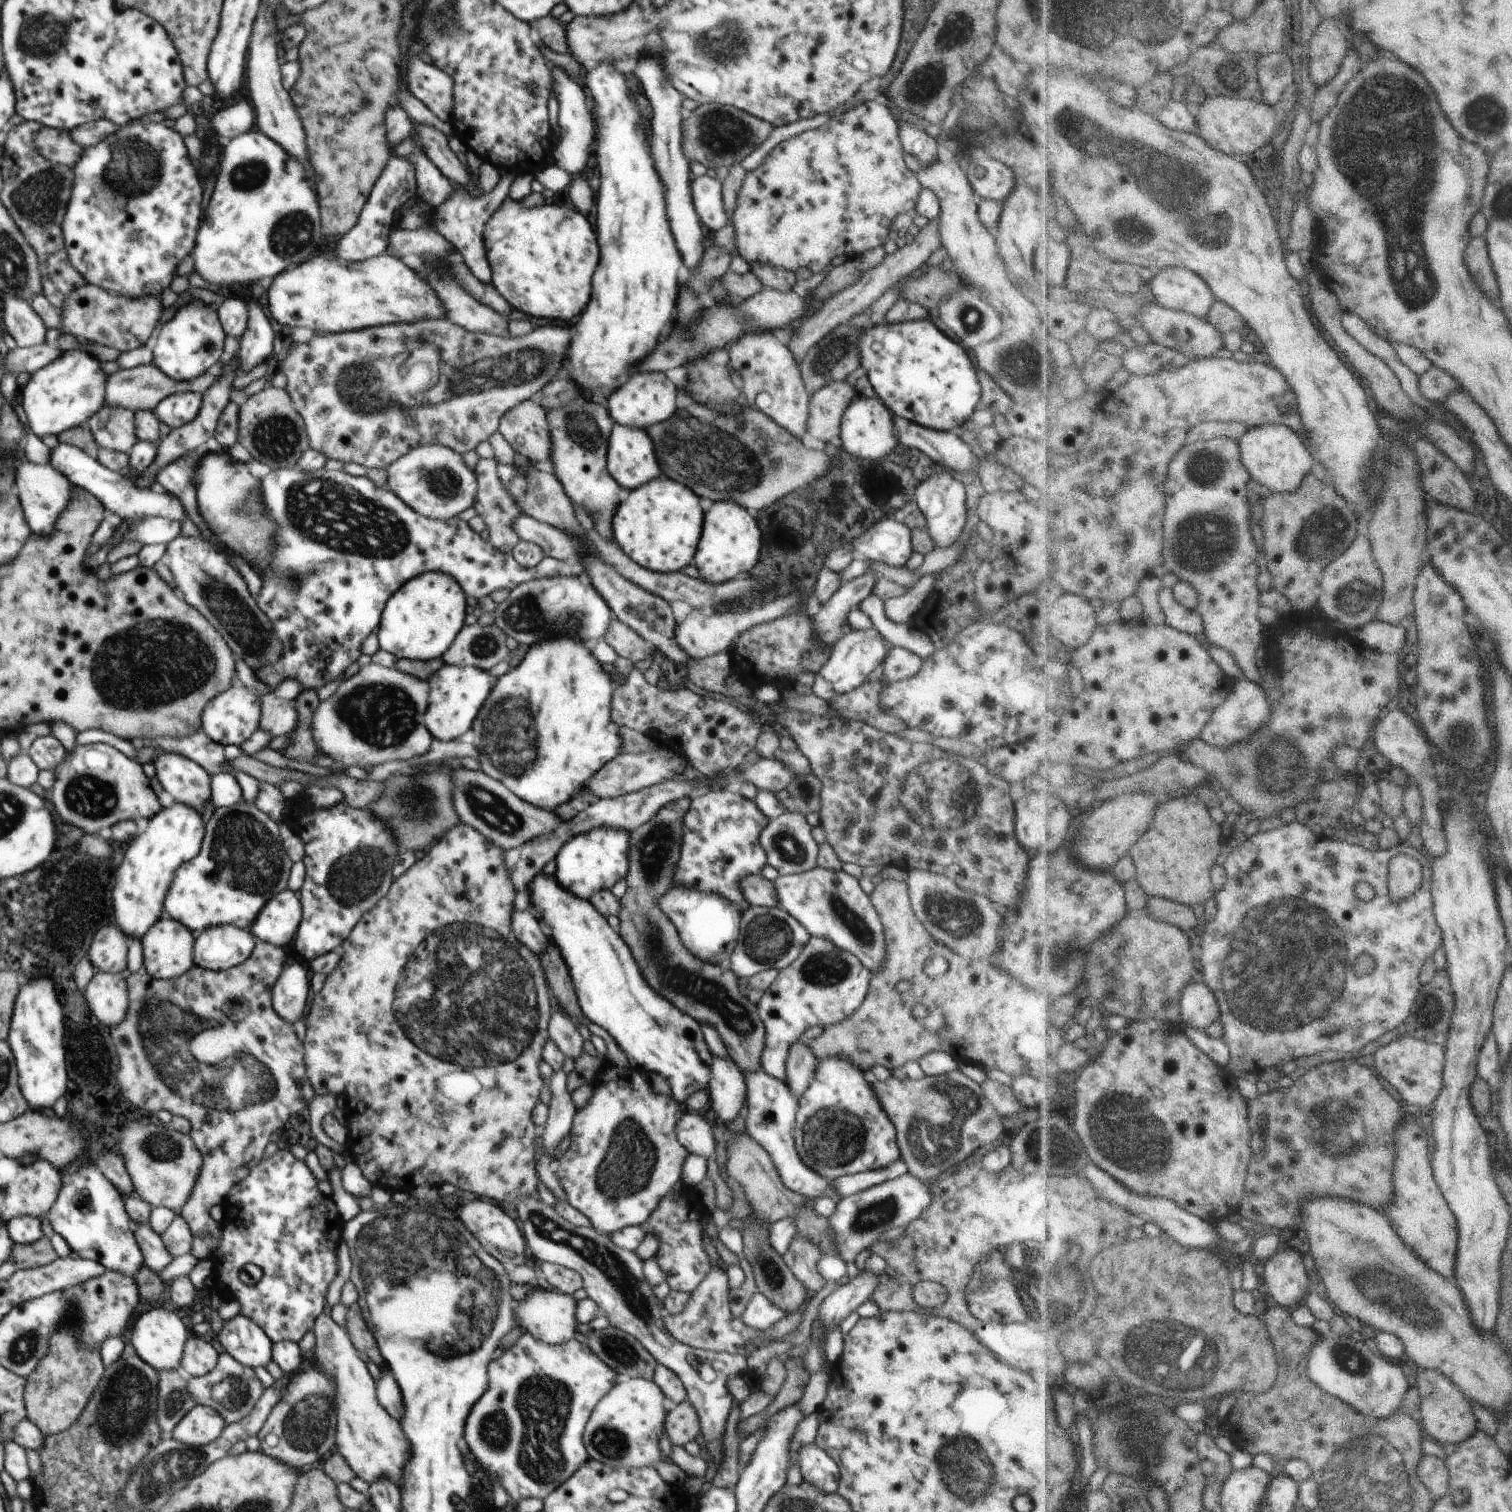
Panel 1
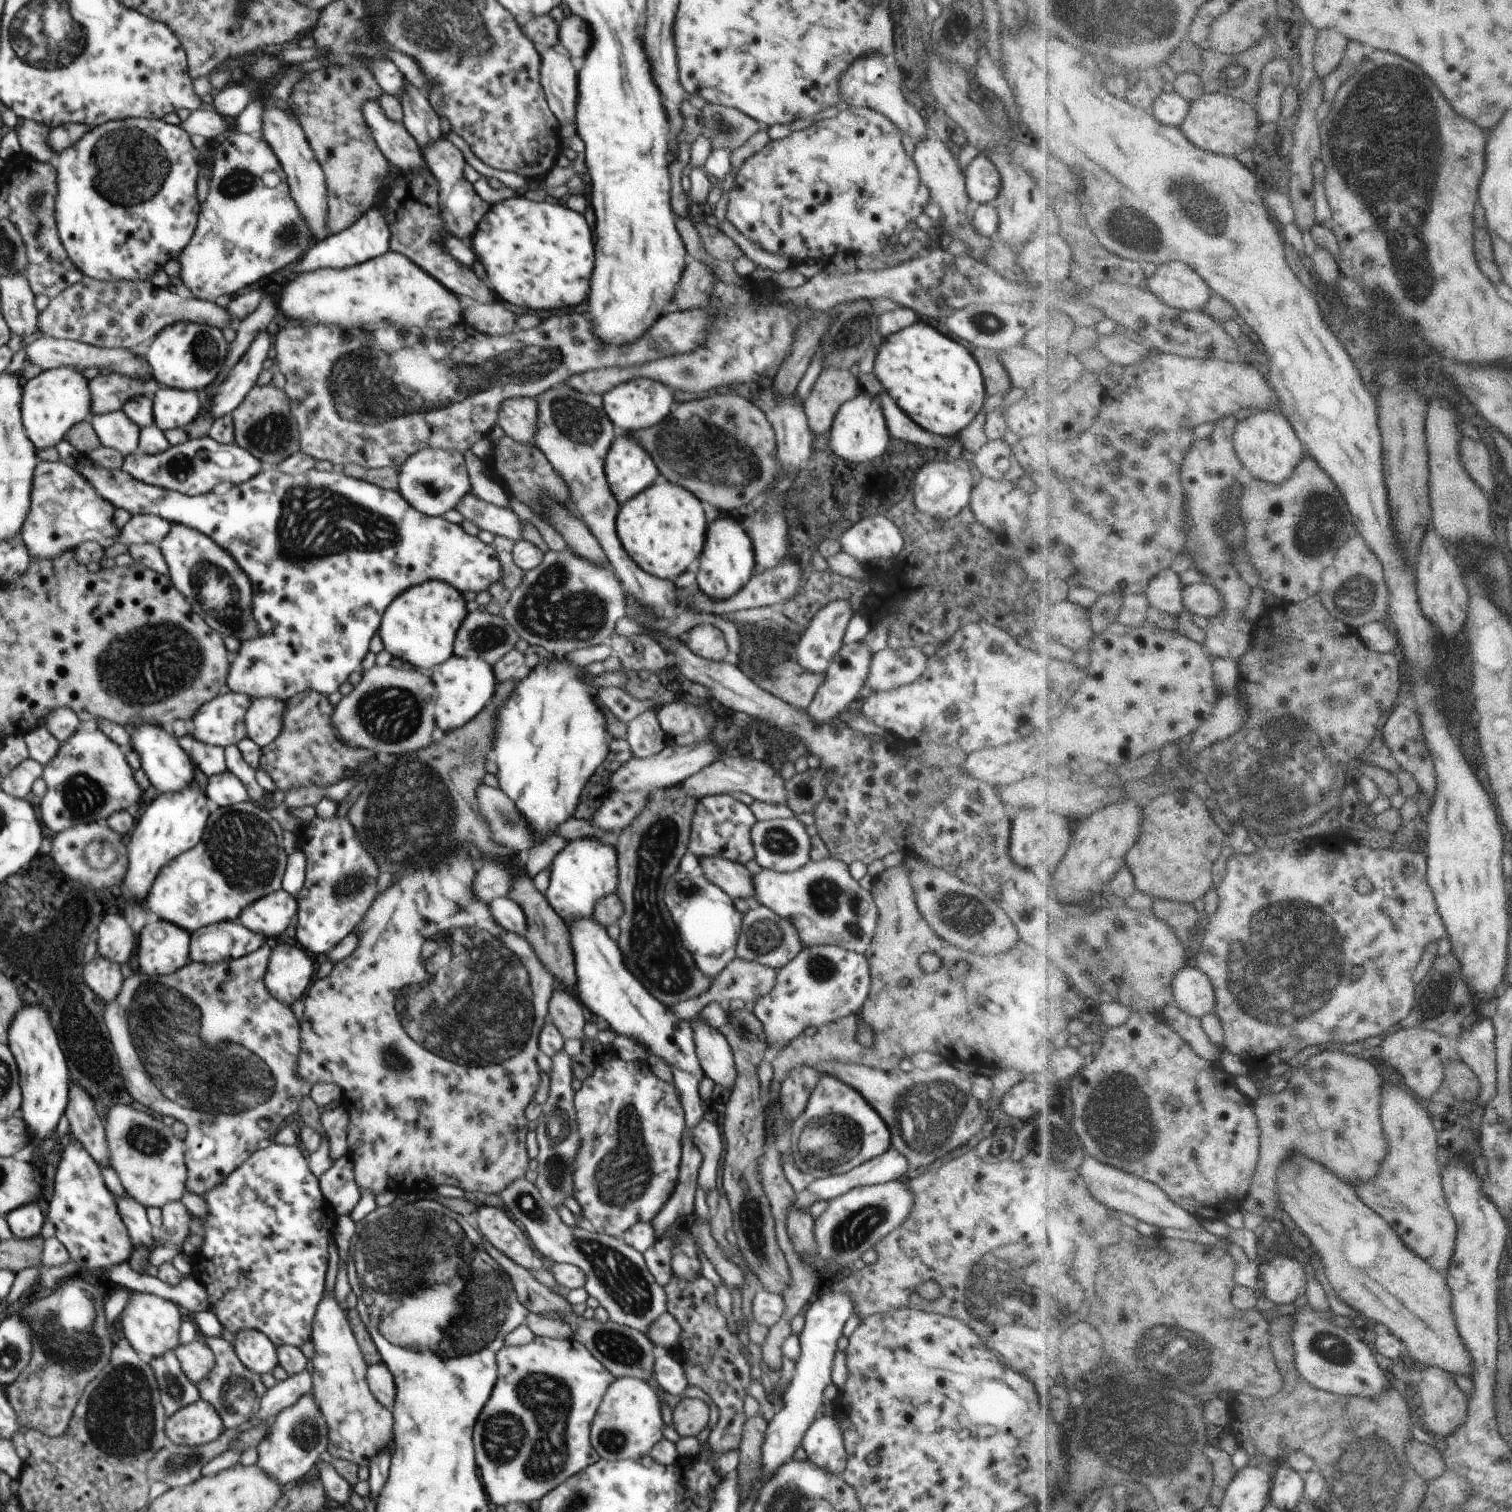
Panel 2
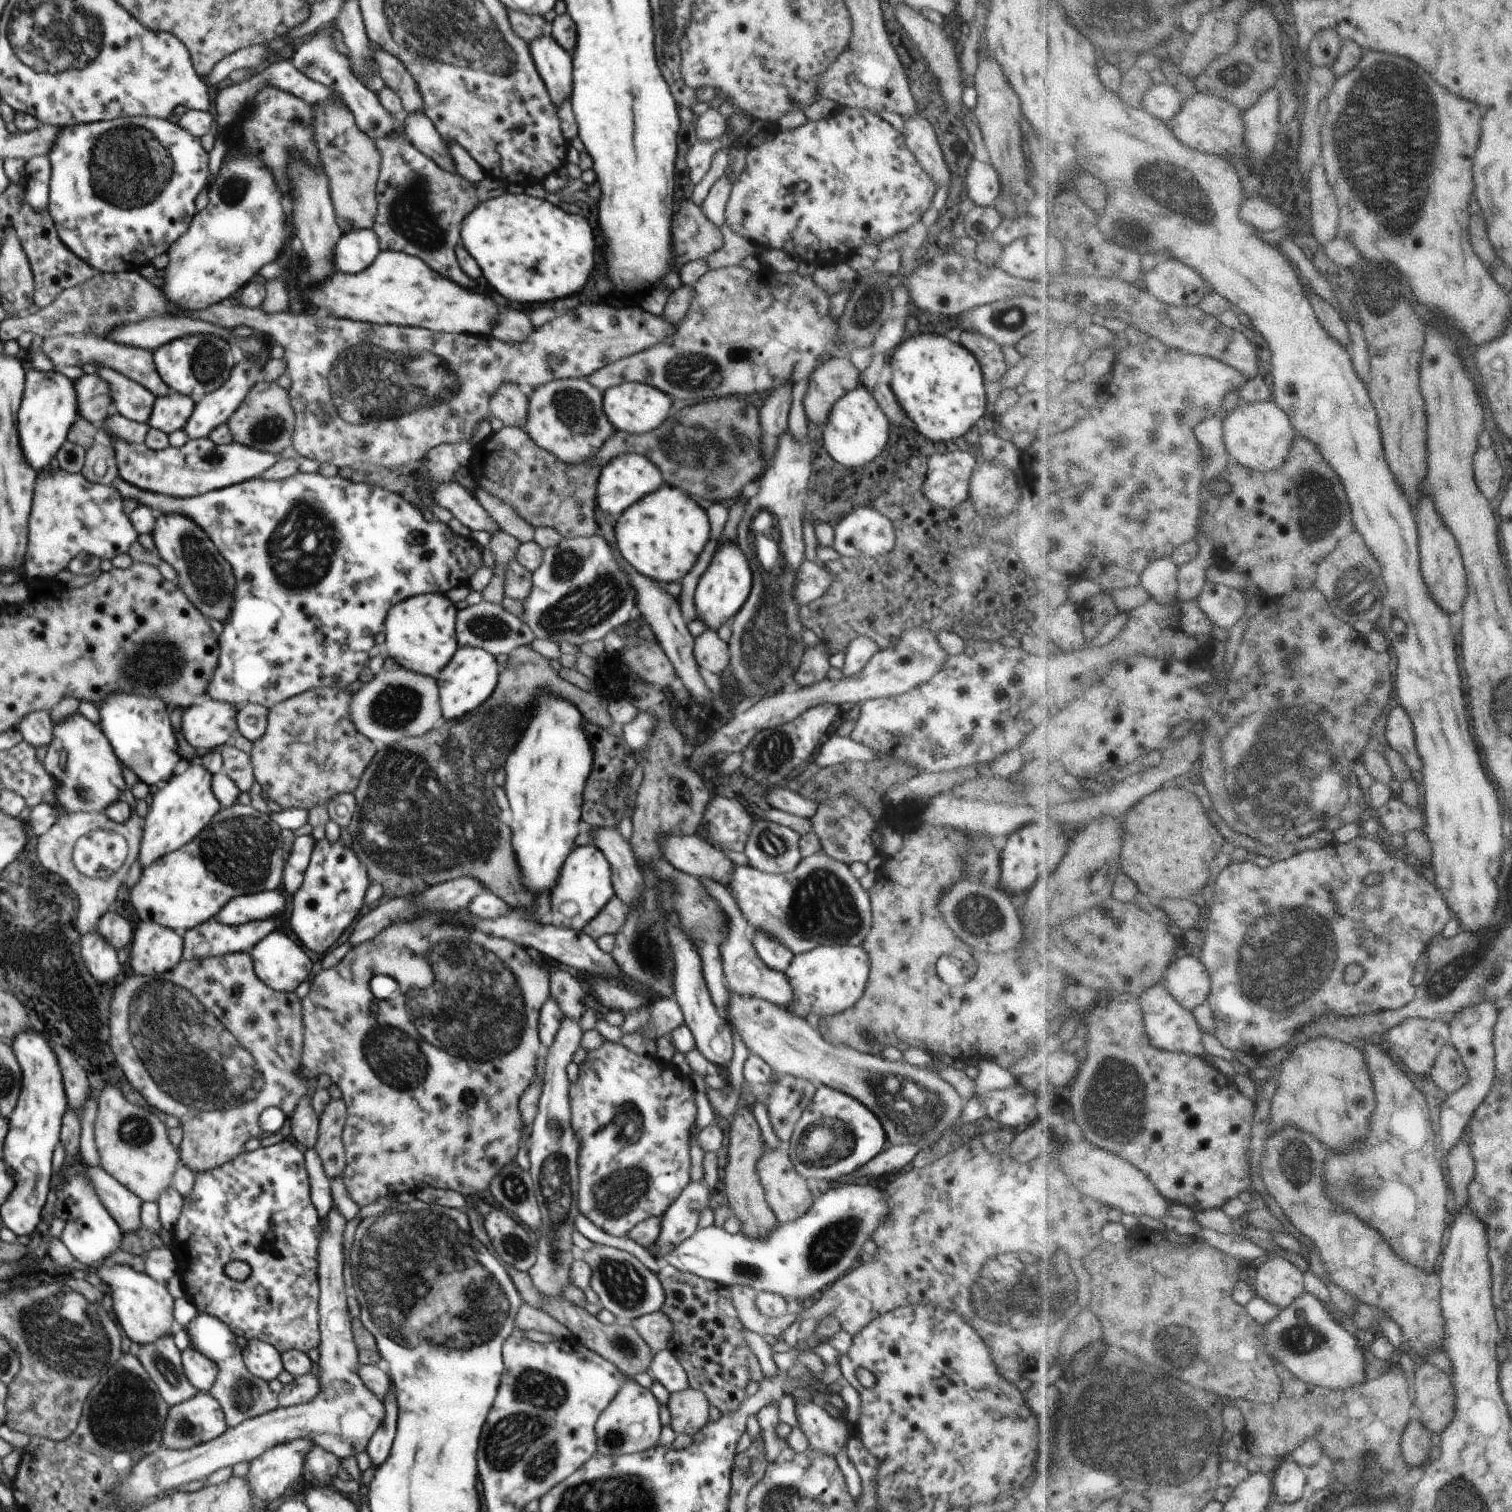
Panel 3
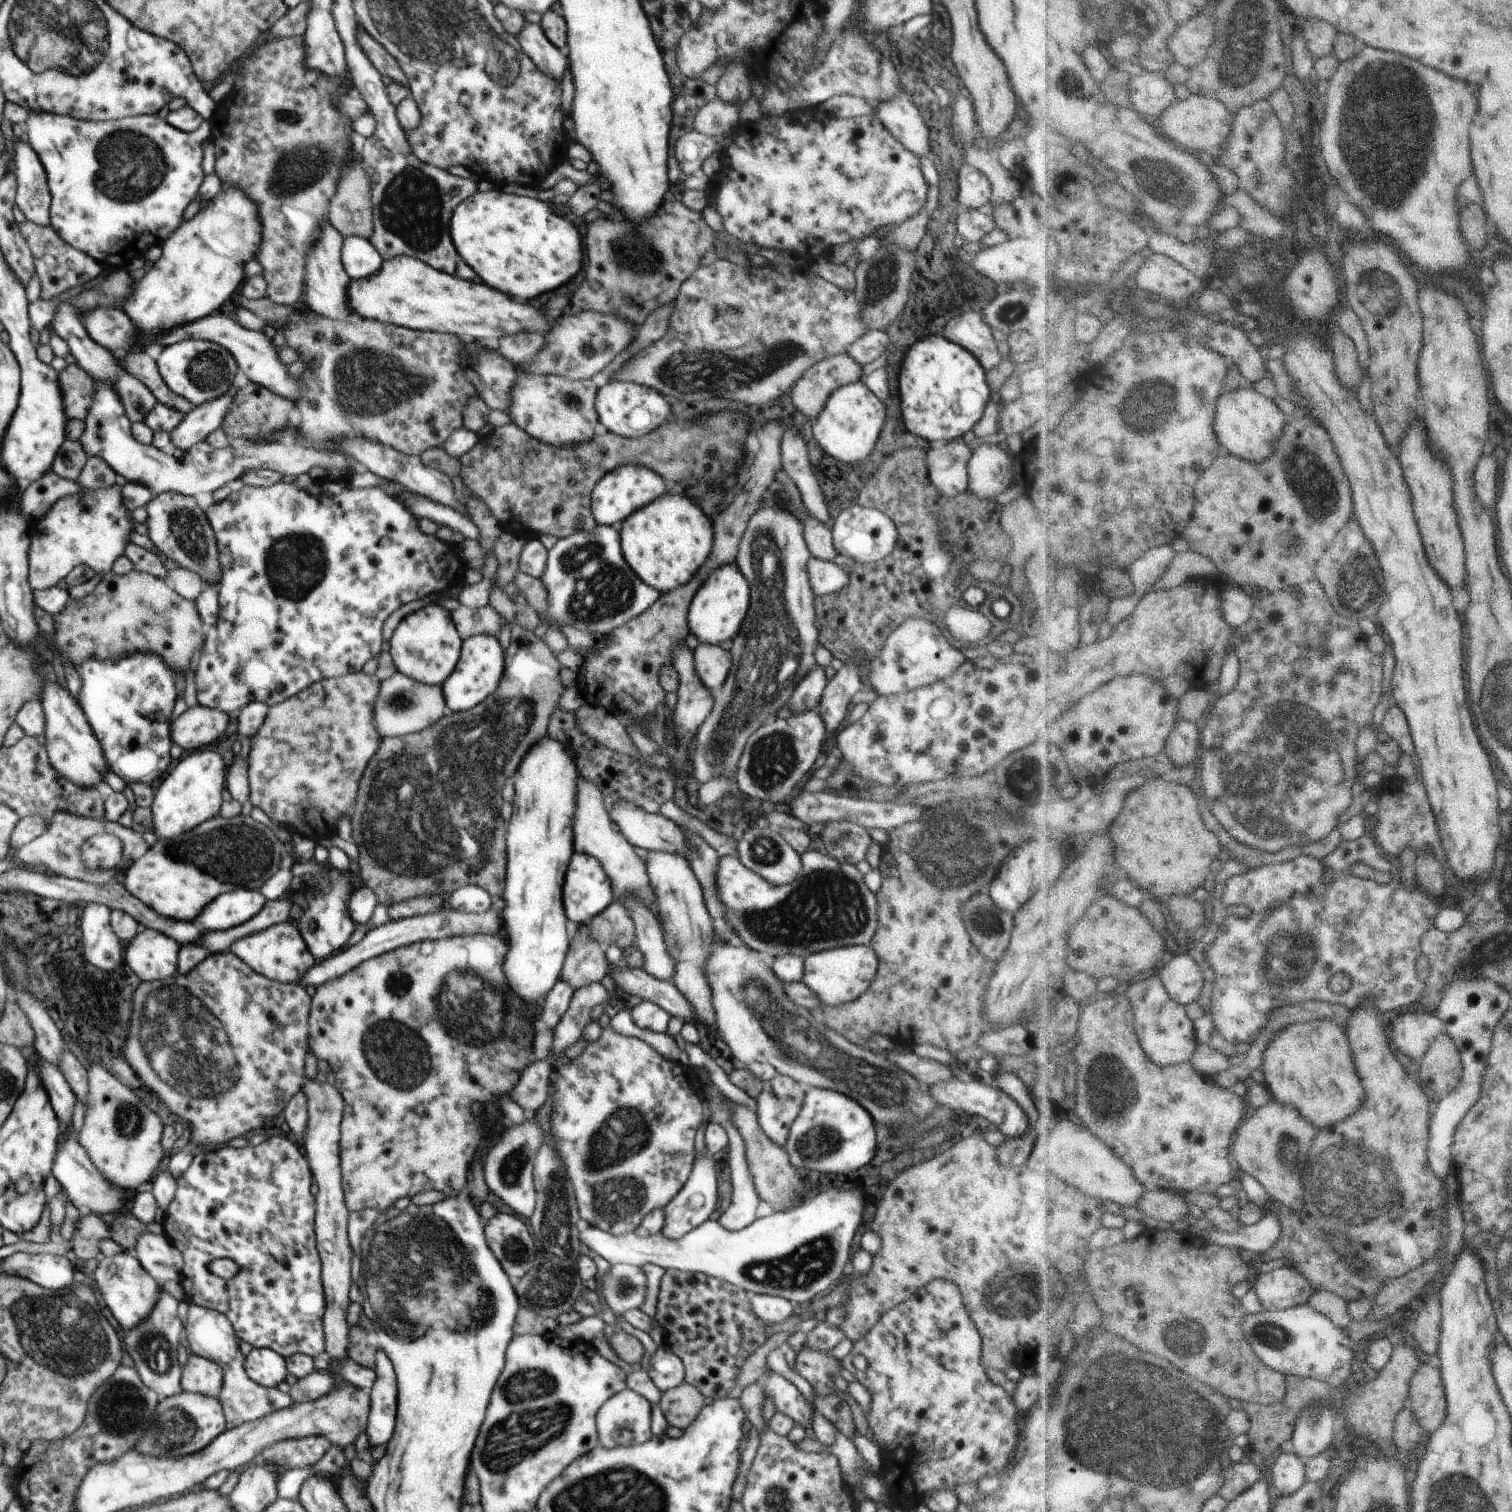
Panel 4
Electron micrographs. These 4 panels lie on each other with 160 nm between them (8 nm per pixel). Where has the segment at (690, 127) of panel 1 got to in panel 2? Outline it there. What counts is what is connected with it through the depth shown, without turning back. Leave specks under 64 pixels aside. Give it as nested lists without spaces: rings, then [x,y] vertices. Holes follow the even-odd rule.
[[[706,103],[701,108],[704,125],[702,132],[710,139],[714,149],[734,152],[764,126],[741,110]]]

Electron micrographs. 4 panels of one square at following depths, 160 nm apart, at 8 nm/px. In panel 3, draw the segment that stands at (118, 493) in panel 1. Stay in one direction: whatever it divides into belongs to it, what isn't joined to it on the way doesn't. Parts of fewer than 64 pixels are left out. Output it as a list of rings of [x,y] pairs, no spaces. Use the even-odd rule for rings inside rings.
[[[298,471],[296,474],[279,481],[271,481],[260,476],[203,495],[184,498],[174,498],[165,494],[142,490],[122,478],[116,479],[112,486],[123,499],[133,499],[140,505],[155,510],[157,514],[184,515],[193,520],[198,526],[202,527],[220,554],[231,564],[237,580],[233,593],[233,607],[226,622],[222,623],[223,631],[218,637],[219,663],[206,693],[213,699],[229,702],[237,707],[241,707],[245,703],[258,703],[267,709],[271,709],[276,704],[310,689],[324,686],[346,689],[349,684],[356,682],[362,669],[368,664],[370,660],[368,652],[375,645],[374,638],[378,632],[385,629],[385,620],[392,606],[419,594],[446,593],[448,590],[468,582],[468,578],[480,566],[483,566],[482,552],[472,540],[460,538],[460,535],[457,535],[446,523],[436,518],[433,521],[426,520],[422,510],[400,493],[393,493],[378,485],[352,482],[350,479],[345,479],[341,473],[333,477],[324,477],[318,472],[301,473]]]

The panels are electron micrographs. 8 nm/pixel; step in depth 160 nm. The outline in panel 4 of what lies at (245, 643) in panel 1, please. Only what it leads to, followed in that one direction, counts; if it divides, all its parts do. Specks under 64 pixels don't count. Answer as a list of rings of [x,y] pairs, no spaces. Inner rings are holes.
[[[178,493],[156,495],[145,506],[147,510],[147,536],[166,558],[170,558],[178,567],[200,576],[204,584],[221,580],[221,564],[214,531],[205,512],[194,498]]]

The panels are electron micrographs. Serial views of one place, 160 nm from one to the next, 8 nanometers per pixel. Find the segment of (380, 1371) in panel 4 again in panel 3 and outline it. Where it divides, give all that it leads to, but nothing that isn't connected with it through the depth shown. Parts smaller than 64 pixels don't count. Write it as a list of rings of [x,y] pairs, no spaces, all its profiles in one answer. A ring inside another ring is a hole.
[[[392,1382],[391,1390],[382,1401],[385,1408],[383,1424],[368,1441],[366,1450],[376,1469],[388,1458],[397,1429],[398,1407]]]

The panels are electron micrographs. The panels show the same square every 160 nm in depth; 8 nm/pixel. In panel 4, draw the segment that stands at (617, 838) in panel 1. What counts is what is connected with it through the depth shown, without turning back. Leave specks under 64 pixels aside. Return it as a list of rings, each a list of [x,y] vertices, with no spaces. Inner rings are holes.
[[[574,853],[570,859],[563,884],[563,907],[570,926],[586,926],[597,914],[600,914],[612,901],[612,883],[596,857],[584,853]]]

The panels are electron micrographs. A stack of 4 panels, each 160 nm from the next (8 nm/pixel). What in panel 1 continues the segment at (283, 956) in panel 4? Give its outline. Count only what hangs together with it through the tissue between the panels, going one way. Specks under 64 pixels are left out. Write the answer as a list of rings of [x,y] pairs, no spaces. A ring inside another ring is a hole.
[[[287,960],[282,966],[280,978],[276,978],[276,984],[271,989],[274,1011],[292,1025],[303,1019],[311,988],[311,976],[308,972],[307,963]]]

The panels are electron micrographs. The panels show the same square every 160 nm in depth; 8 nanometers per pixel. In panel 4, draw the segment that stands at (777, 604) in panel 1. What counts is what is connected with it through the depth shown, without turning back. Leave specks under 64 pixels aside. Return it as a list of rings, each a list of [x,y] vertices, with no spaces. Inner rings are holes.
[[[700,643],[693,651],[695,670],[710,690],[722,686],[732,666],[730,651],[719,645]]]

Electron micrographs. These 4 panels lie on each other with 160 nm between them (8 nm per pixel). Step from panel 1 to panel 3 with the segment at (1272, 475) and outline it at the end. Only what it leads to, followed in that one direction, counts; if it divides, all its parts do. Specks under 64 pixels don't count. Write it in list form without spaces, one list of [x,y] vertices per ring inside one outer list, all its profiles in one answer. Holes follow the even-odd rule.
[[[1275,400],[1243,404],[1225,420],[1225,441],[1232,459],[1263,473],[1279,469],[1291,456],[1298,436],[1291,415]]]

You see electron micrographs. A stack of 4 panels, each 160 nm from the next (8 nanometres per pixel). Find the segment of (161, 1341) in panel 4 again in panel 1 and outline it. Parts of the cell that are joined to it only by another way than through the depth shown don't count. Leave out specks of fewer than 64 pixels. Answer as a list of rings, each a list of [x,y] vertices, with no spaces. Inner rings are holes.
[[[158,1370],[158,1402],[156,1420],[162,1438],[171,1437],[176,1424],[184,1418],[196,1402],[188,1392],[188,1382],[177,1370]]]

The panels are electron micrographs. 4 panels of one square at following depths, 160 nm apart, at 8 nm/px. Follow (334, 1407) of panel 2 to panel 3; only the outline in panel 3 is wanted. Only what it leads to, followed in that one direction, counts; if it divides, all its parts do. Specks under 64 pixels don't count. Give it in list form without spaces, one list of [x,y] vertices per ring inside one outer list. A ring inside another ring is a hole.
[[[332,1206],[327,1214],[328,1228],[320,1237],[318,1251],[319,1282],[319,1359],[318,1377],[320,1392],[307,1403],[286,1408],[276,1407],[264,1414],[246,1419],[235,1427],[227,1427],[218,1438],[189,1449],[167,1449],[160,1447],[152,1454],[140,1459],[120,1487],[110,1490],[109,1497],[116,1503],[122,1499],[125,1504],[144,1504],[152,1498],[162,1497],[168,1490],[176,1490],[184,1482],[199,1480],[222,1467],[251,1461],[265,1450],[280,1443],[299,1438],[311,1438],[316,1445],[335,1454],[339,1459],[356,1457],[367,1450],[367,1444],[376,1429],[383,1424],[385,1408],[379,1399],[363,1382],[359,1375],[361,1367],[359,1352],[353,1337],[347,1295],[344,1282],[346,1256],[342,1240],[347,1220]]]

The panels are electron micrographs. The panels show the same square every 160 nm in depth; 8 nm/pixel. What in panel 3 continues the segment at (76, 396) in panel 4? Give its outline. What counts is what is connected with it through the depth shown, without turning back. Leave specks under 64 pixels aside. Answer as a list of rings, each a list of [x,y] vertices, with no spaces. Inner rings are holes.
[[[84,374],[74,380],[79,406],[79,416],[92,423],[97,429],[102,421],[113,411],[111,388],[98,374]]]

